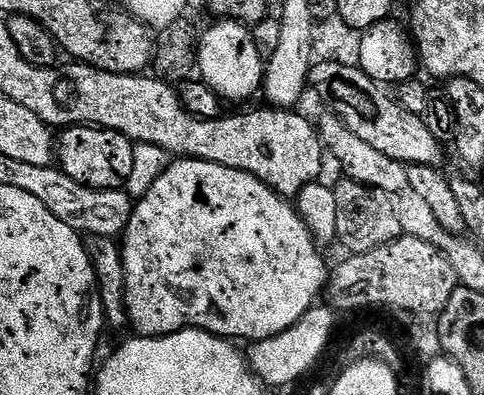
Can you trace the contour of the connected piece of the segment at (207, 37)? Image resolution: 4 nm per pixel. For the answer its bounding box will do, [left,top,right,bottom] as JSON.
[197,21,264,102]

